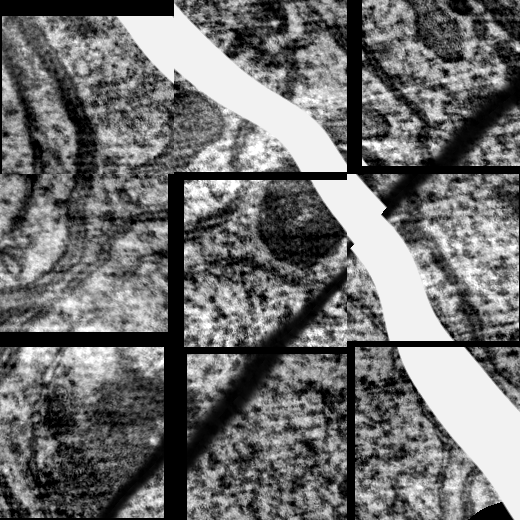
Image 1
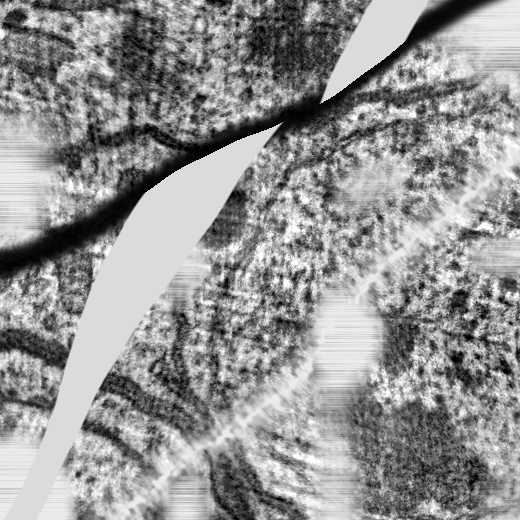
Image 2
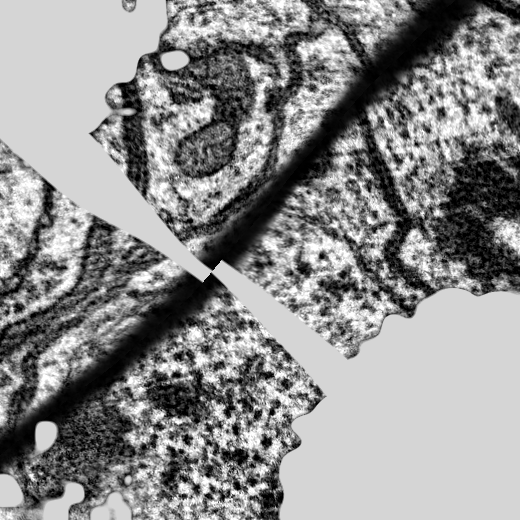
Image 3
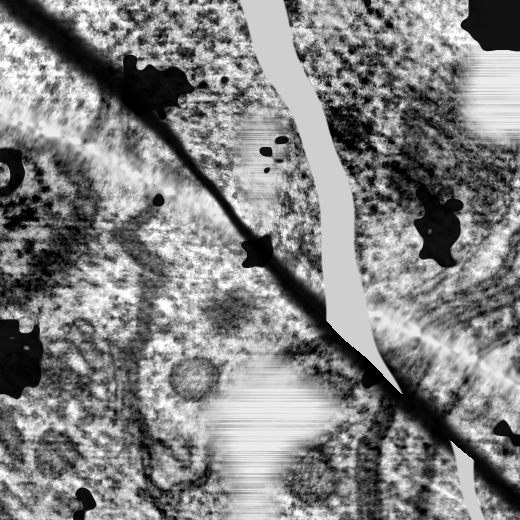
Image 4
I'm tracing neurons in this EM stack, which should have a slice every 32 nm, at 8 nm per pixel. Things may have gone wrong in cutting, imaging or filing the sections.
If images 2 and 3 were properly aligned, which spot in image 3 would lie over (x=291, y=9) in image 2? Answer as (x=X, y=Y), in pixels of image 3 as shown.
(x=514, y=209)

